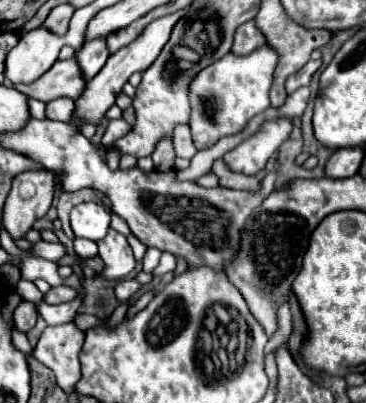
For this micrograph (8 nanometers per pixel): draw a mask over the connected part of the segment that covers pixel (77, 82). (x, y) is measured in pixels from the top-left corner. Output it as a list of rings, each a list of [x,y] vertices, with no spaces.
[[[70,58],[70,60],[58,60],[48,70],[48,74],[40,76],[40,80],[36,80],[34,84],[20,84],[18,90],[42,102],[50,102],[60,96],[70,96],[76,100],[84,90],[84,84],[86,80],[76,58]]]

